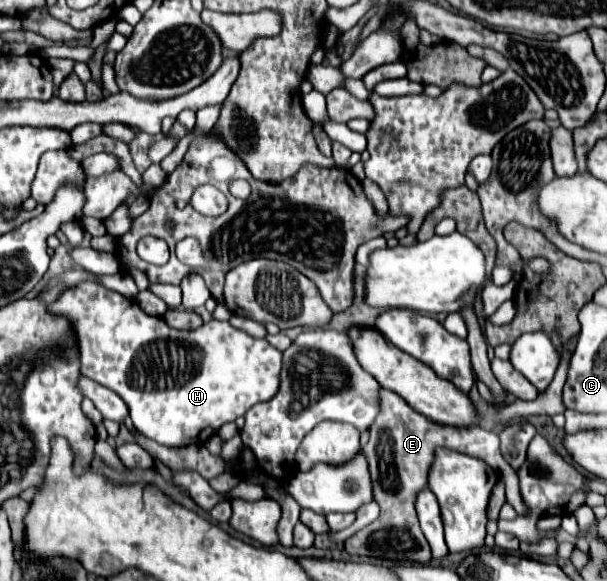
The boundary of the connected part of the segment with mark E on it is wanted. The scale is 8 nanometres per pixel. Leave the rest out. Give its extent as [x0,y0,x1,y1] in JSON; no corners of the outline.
[344,389,526,563]

